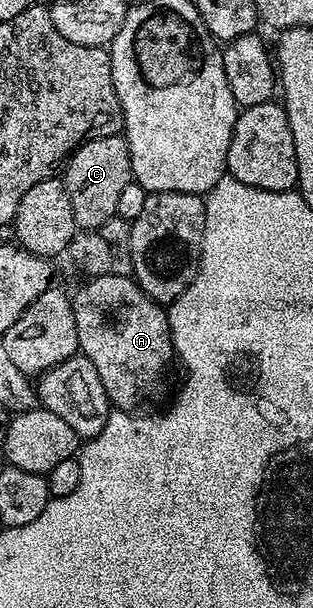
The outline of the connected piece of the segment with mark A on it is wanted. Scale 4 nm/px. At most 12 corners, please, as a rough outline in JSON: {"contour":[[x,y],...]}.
{"contour":[[128,276],[71,296],[79,352],[119,410],[173,360],[171,324]]}

